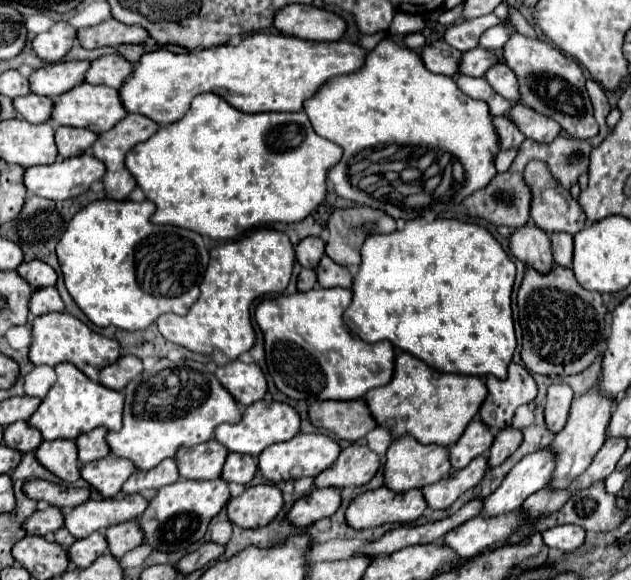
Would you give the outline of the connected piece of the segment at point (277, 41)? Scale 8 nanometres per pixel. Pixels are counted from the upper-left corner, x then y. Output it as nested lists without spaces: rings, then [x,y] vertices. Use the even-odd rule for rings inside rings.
[[[254,33],[238,45],[220,45],[184,55],[174,55],[166,49],[144,53],[118,93],[128,113],[140,113],[160,127],[182,119],[192,99],[200,93],[214,93],[244,113],[302,111],[302,103],[326,79],[358,71],[366,55],[356,43],[316,43],[282,33]]]

